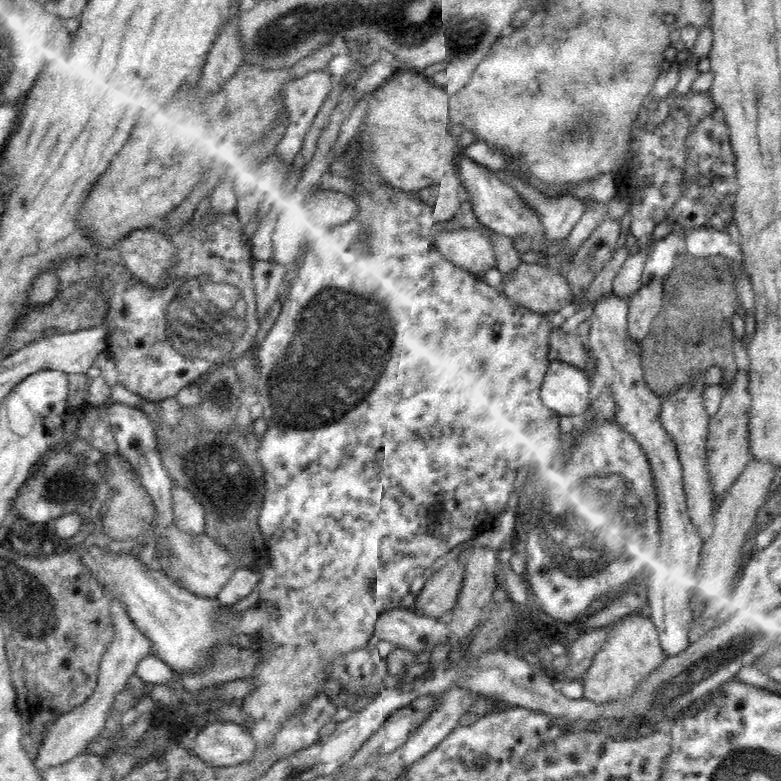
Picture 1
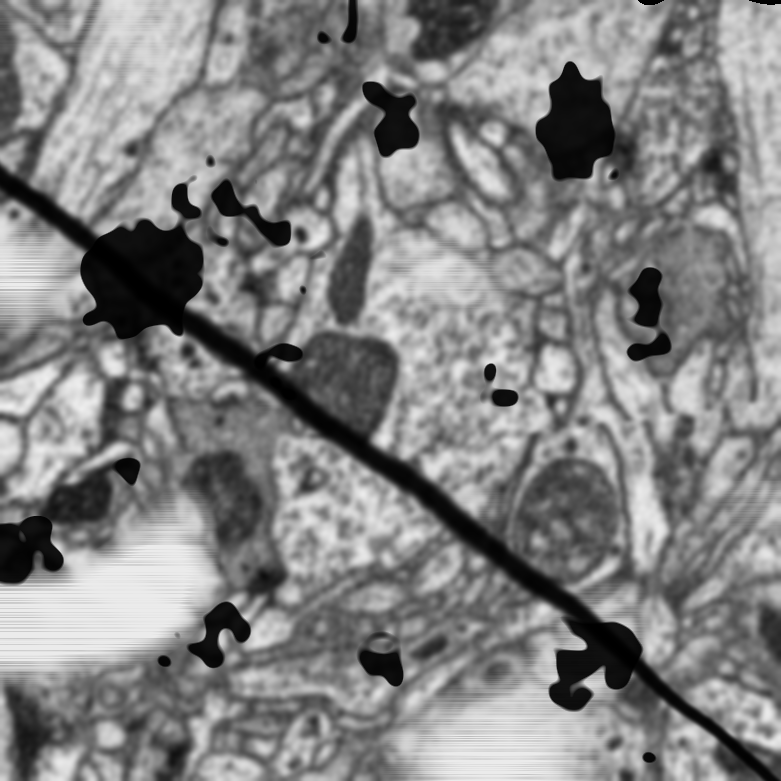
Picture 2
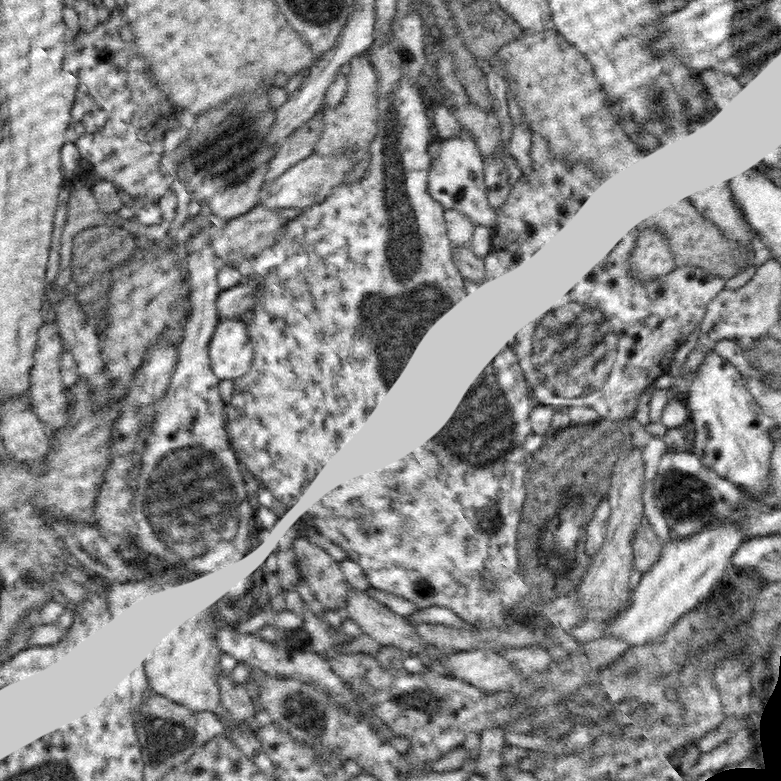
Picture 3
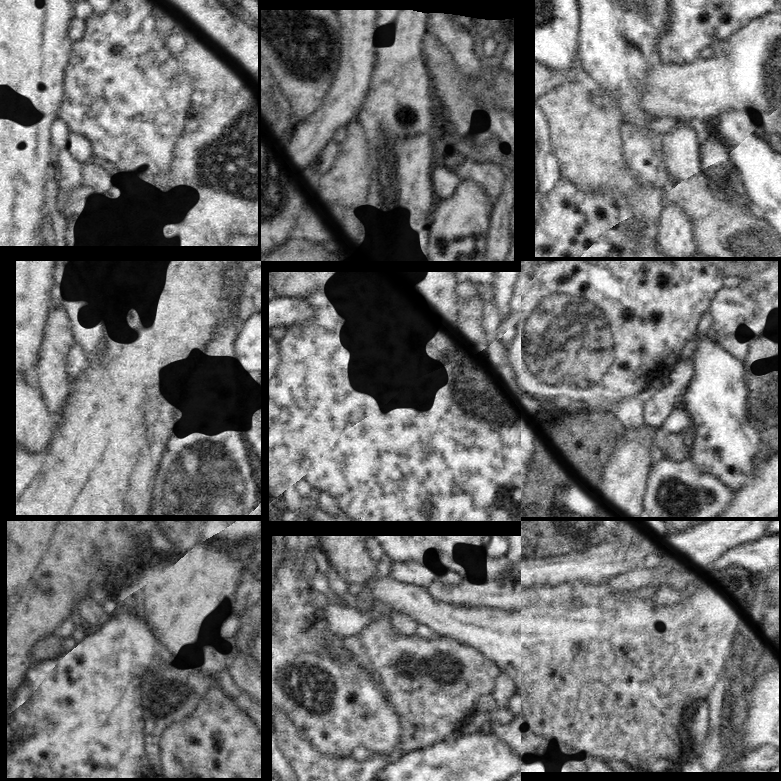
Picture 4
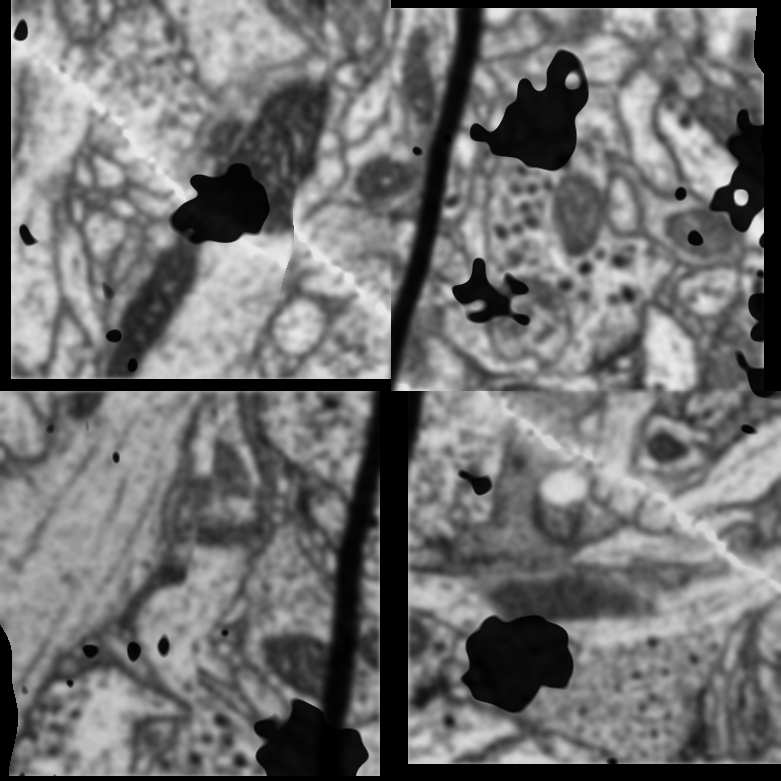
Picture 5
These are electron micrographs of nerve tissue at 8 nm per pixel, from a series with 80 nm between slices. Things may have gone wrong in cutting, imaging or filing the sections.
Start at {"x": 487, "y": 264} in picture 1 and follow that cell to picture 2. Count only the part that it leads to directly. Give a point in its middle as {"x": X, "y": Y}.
{"x": 453, "y": 222}

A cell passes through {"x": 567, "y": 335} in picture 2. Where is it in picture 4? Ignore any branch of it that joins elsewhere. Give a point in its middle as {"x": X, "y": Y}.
{"x": 281, "y": 311}

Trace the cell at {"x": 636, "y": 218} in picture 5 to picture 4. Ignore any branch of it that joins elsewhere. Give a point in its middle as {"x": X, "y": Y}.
{"x": 676, "y": 237}

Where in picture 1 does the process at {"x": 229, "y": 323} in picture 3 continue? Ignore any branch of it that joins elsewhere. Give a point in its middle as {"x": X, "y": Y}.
{"x": 565, "y": 391}

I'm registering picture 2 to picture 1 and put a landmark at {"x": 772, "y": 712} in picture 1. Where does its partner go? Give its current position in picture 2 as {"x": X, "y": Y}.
{"x": 761, "y": 711}

